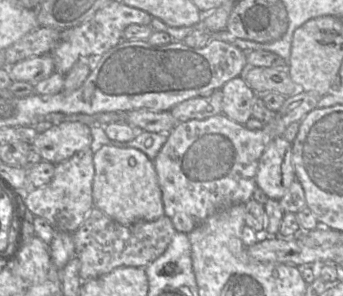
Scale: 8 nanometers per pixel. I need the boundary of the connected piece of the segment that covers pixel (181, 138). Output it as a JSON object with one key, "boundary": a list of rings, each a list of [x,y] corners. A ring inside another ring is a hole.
{"boundary":[[[297,90],[293,95],[286,97],[283,105],[276,111],[275,117],[258,130],[250,130],[222,113],[203,120],[178,123],[153,160],[162,193],[164,215],[170,218],[176,231],[189,233],[217,211],[234,204],[246,204],[257,187],[256,174],[259,159],[266,147],[276,137],[282,137],[291,123],[300,122],[315,109],[320,98],[317,93]]]}

